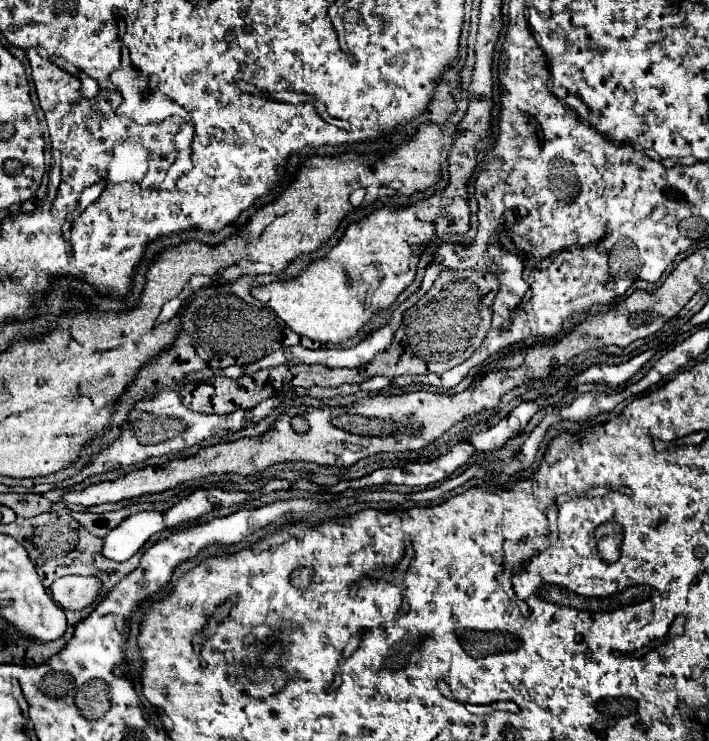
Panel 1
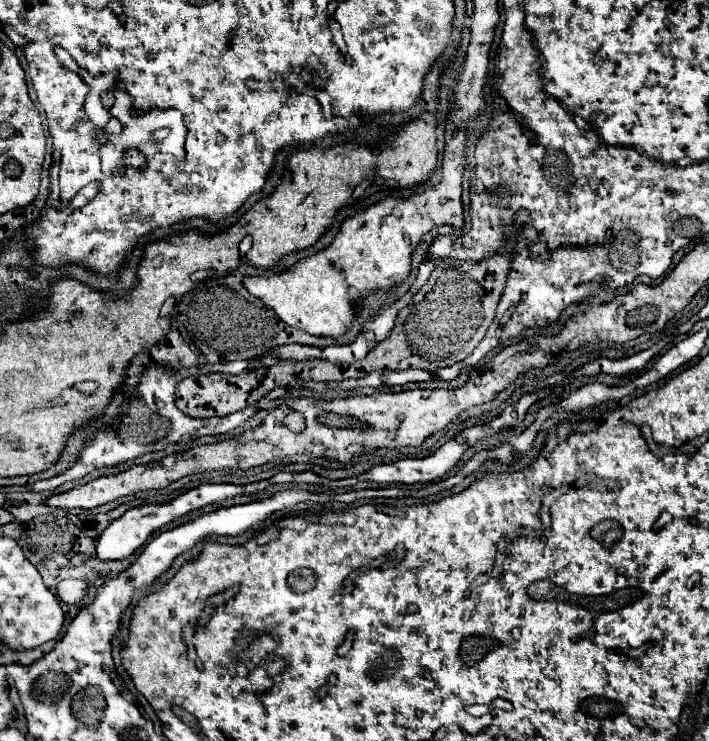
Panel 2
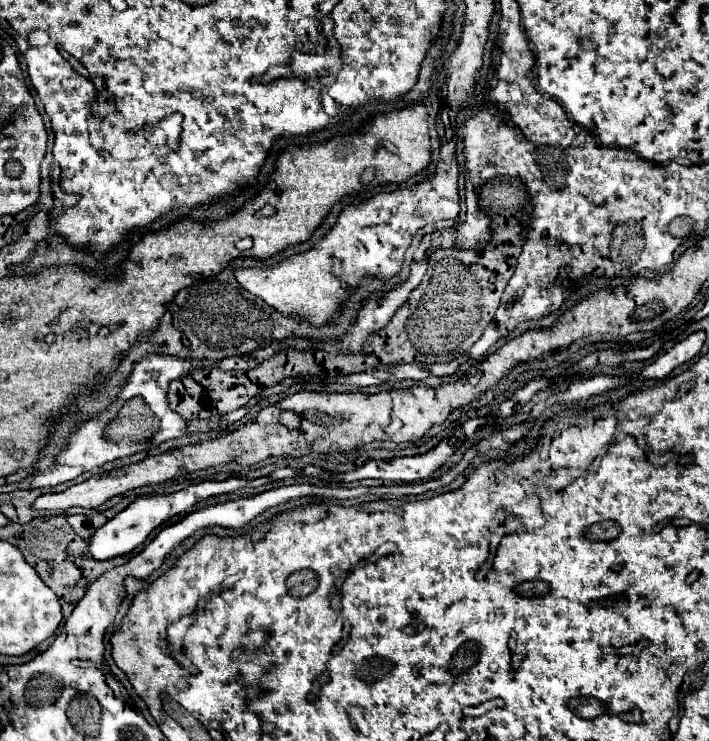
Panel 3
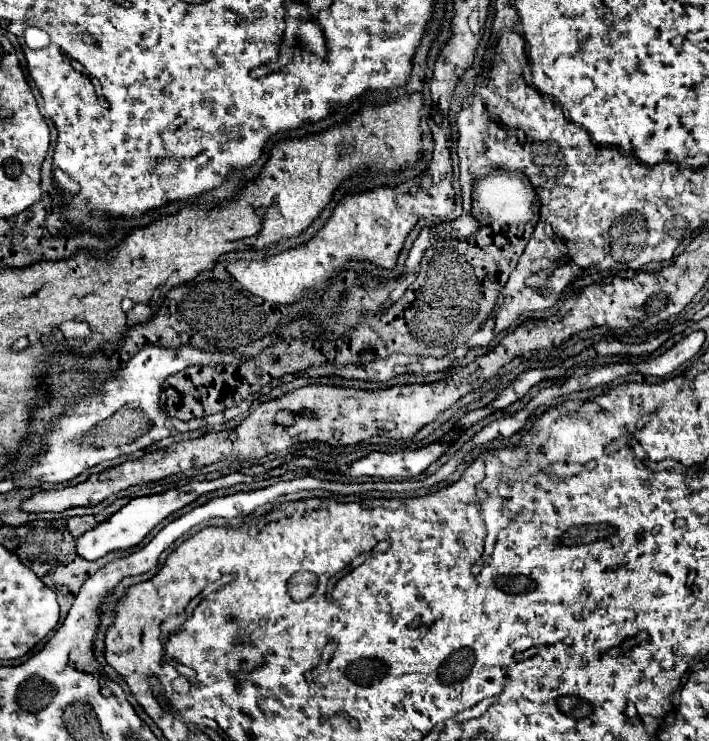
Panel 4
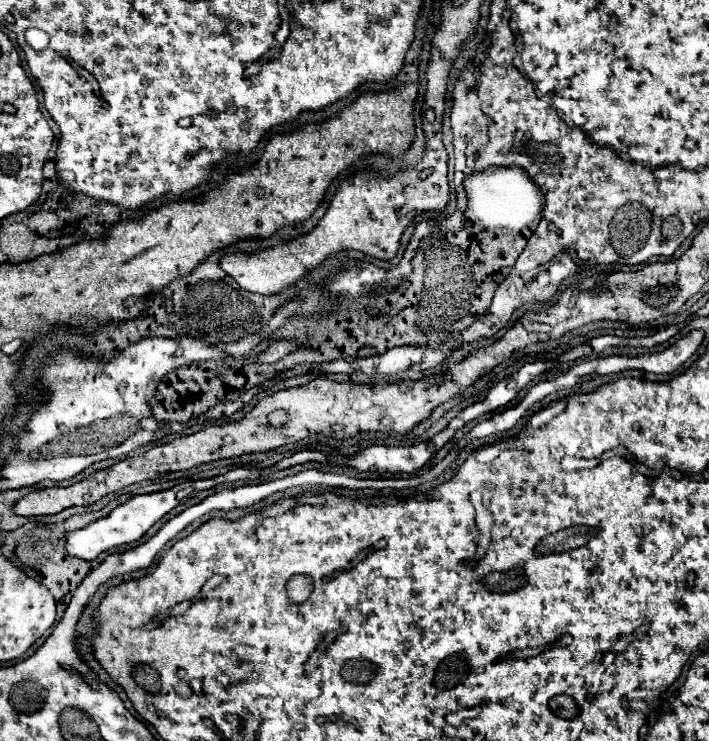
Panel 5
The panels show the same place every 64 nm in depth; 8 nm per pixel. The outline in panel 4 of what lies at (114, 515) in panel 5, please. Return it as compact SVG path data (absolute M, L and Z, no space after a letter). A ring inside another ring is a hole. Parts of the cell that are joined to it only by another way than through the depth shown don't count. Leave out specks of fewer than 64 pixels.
M222 476L218 480L210 480L210 482L190 482L186 486L180 488L172 488L168 492L162 494L152 494L152 496L140 496L140 498L132 498L126 506L122 506L118 512L114 512L108 520L96 524L92 530L84 532L82 536L76 538L76 552L78 556L82 556L84 560L98 560L104 554L112 552L112 550L128 550L138 546L144 536L156 526L160 524L164 518L168 518L172 512L176 512L178 508L194 502L198 496L218 490L218 488L226 488L226 486L234 486L234 478L230 476Z

